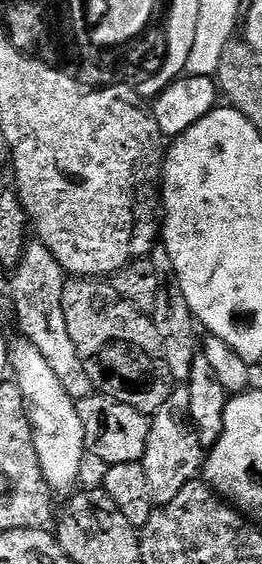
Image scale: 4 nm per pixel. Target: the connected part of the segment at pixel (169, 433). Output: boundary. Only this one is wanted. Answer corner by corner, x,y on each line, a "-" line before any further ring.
179,384
172,389
169,400
161,404
150,423
149,444
145,446
142,464
145,468
145,477
149,479
151,501
156,507
160,507
169,504
169,500
173,500
177,492
185,488
185,484
200,477
205,461
205,448
191,424
189,392
186,385

